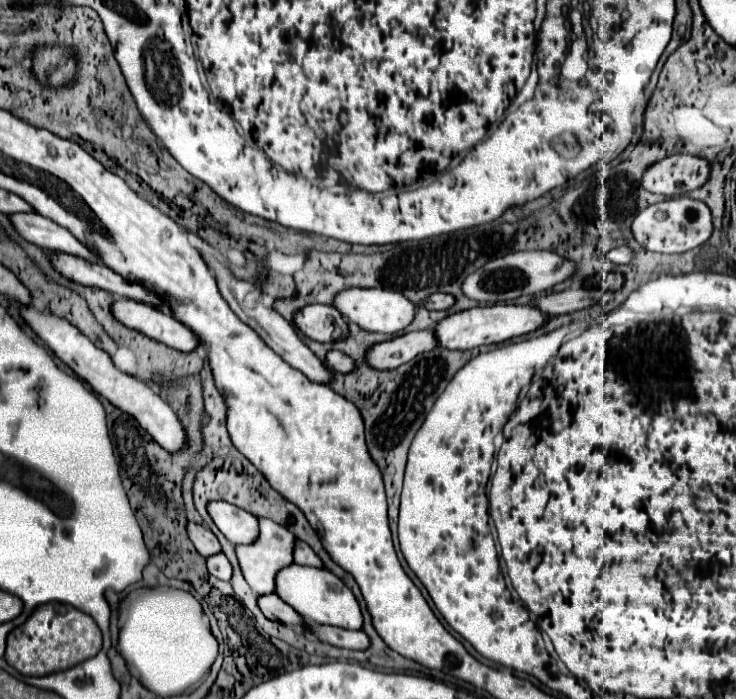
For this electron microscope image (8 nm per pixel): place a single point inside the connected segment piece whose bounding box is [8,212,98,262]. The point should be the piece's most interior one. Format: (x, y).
(34, 228)

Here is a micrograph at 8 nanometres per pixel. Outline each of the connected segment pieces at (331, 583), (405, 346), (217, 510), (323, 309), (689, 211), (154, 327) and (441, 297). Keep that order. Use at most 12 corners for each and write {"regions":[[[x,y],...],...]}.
{"regions":[[[290,564],[276,594],[308,624],[362,628],[350,588],[326,568]],[[432,330],[376,342],[366,352],[376,370],[398,368],[434,350]],[[234,504],[206,506],[218,530],[232,544],[258,536],[258,518]],[[310,304],[294,326],[318,342],[348,336],[348,324],[332,306]],[[672,198],[632,222],[636,242],[676,254],[704,244],[704,202]],[[128,298],[112,316],[170,348],[190,352],[196,336],[172,314]],[[432,294],[424,300],[426,310],[448,310],[450,294]]]}

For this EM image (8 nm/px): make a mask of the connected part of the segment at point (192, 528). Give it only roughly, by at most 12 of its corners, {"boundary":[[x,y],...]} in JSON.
{"boundary":[[188,522],[188,538],[204,558],[220,552],[206,526]]}

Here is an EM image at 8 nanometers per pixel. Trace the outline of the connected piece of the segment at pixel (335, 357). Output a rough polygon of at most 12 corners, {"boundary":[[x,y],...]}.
{"boundary":[[328,350],[326,366],[350,372],[354,362],[338,350]]}

